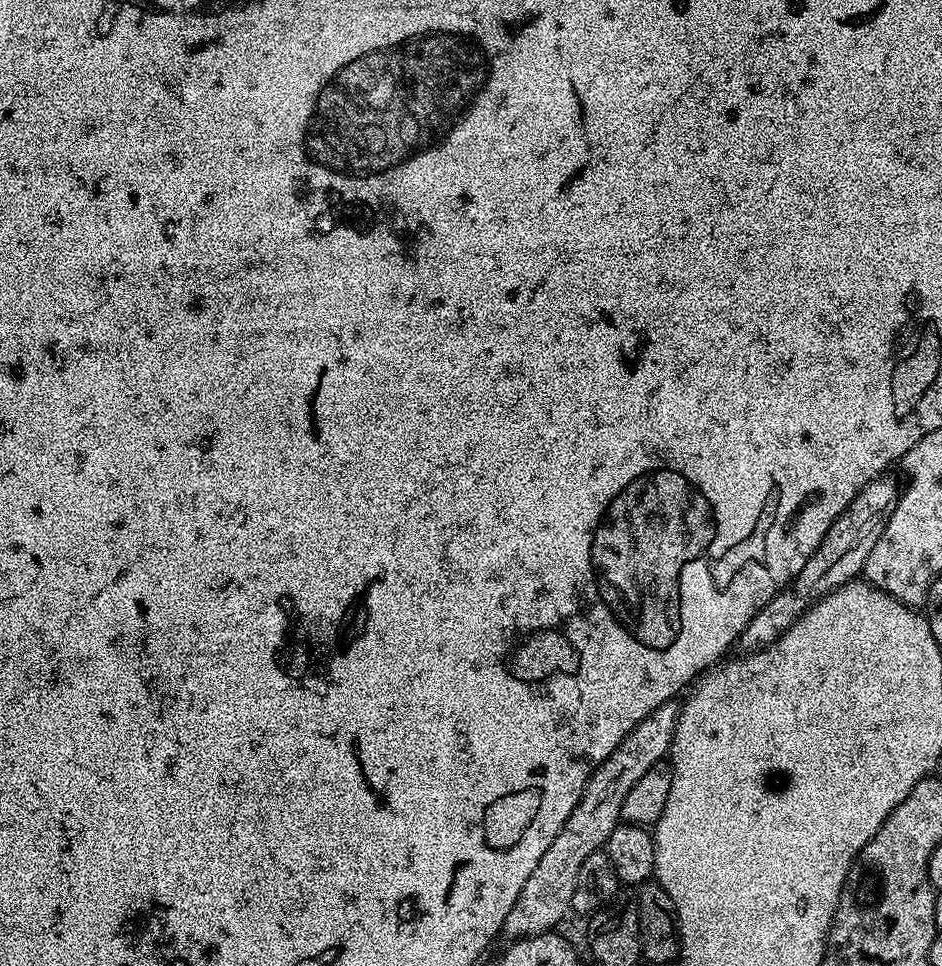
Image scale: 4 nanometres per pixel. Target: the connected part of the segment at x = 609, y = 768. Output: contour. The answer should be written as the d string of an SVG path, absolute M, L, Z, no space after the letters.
M667 700L662 706L658 706L658 710L646 714L646 718L642 718L642 722L638 722L638 726L634 726L634 730L630 730L630 734L626 734L626 738L622 738L622 742L614 750L614 754L610 754L610 758L606 758L606 762L602 762L592 771L592 776L584 787L584 793L578 806L574 806L570 818L566 818L562 830L558 830L558 838L554 838L554 842L550 842L550 850L546 850L546 854L542 854L542 859L538 861L538 866L534 866L534 874L530 874L530 878L526 878L526 886L522 886L522 894L518 894L518 902L514 902L514 910L510 910L510 914L506 914L506 922L502 929L505 937L508 935L508 938L519 938L551 932L564 915L569 915L574 886L582 862L586 862L586 858L590 858L590 854L601 851L607 845L610 834L614 834L617 824L621 823L622 802L626 798L626 794L630 794L634 782L638 782L638 778L642 778L642 774L646 774L646 770L650 770L650 766L661 763L671 753L677 715L677 701Z

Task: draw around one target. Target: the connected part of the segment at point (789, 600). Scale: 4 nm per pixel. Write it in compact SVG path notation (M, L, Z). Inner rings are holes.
M888 474L880 476L858 493L854 502L850 502L850 506L846 506L846 510L834 522L834 526L830 526L818 550L814 550L806 566L802 566L802 570L792 581L790 590L780 592L769 604L762 606L762 610L756 612L756 617L746 626L746 630L742 630L738 641L745 653L761 652L768 645L776 643L777 638L790 630L792 623L817 600L853 583L863 573L866 558L870 558L870 550L874 550L878 538L882 538L882 530L886 530L886 522L901 494L901 489L896 488L890 477Z

